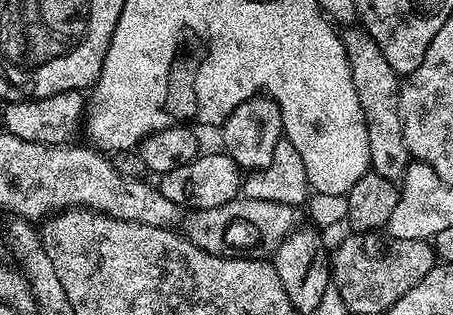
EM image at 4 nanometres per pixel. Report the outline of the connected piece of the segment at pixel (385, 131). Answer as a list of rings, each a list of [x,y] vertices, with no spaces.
[[[356,29],[343,34],[346,57],[352,71],[352,85],[356,90],[360,109],[364,114],[364,123],[368,130],[368,149],[371,170],[381,178],[401,182],[410,156],[403,141],[402,116],[399,109],[399,91],[401,89],[399,74],[392,71],[384,59],[375,41]]]

